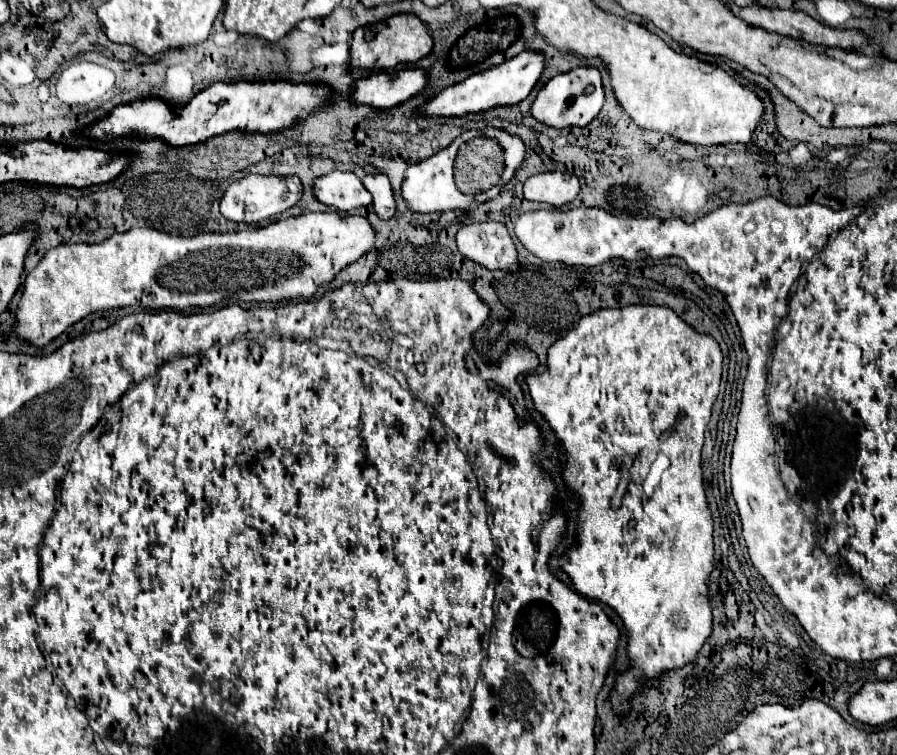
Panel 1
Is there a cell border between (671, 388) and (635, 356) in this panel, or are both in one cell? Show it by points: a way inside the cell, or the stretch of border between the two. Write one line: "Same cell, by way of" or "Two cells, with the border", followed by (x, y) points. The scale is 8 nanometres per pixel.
Same cell, by way of (638, 363)

